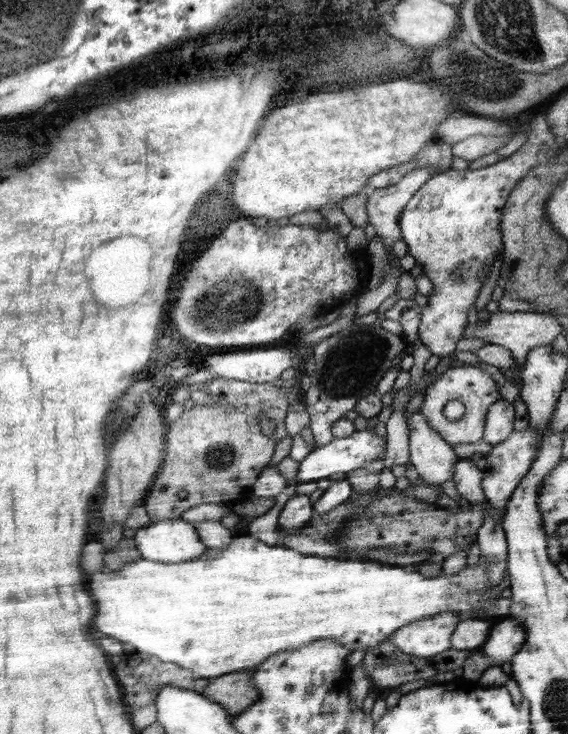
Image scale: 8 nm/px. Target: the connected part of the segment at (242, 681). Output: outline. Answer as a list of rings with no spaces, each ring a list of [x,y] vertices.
[[[248,670],[219,676],[204,688],[204,696],[221,704],[232,715],[240,714],[247,707],[253,706],[258,700],[258,691],[254,688],[252,682],[253,673],[253,670]]]

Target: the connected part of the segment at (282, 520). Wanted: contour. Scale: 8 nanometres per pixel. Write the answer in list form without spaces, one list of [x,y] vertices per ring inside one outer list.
[[[308,495],[290,498],[280,512],[277,528],[287,534],[300,532],[314,513],[313,505]]]

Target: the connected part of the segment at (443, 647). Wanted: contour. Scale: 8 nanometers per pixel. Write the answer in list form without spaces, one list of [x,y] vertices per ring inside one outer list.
[[[440,612],[429,619],[406,625],[385,642],[390,642],[404,654],[416,654],[418,658],[442,655],[452,647],[453,633],[460,622],[457,612]]]

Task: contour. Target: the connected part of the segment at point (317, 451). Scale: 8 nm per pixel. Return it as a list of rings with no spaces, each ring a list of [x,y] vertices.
[[[372,426],[366,430],[360,430],[360,432],[356,431],[346,438],[333,437],[326,446],[312,449],[310,454],[299,462],[299,469],[295,476],[297,484],[316,482],[322,478],[328,479],[331,474],[336,474],[336,472],[347,474],[350,471],[356,471],[357,468],[364,468],[367,464],[383,458],[386,443]]]

